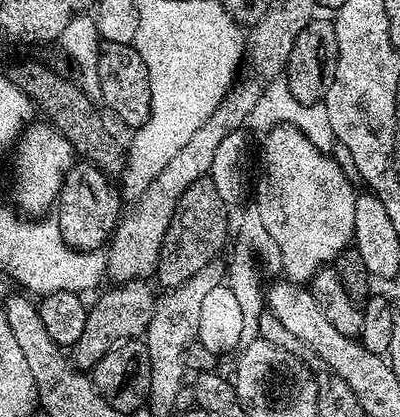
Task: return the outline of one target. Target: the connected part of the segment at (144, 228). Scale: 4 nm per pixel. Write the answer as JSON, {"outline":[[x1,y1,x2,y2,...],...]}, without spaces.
{"outline":[[235,84,227,91,226,97,216,107,216,111,204,121,199,128,176,151,175,158,160,171,152,183,140,193,133,205,119,218,114,234,106,249,106,272,111,282,122,284,128,281,147,280,156,272,159,261,160,247,163,245,164,235,171,225,172,215,178,206,180,195,184,193,199,178,207,176,212,165,213,156,220,147,221,140,232,130,242,129,244,121,251,120,256,103,260,99,263,86]]}

